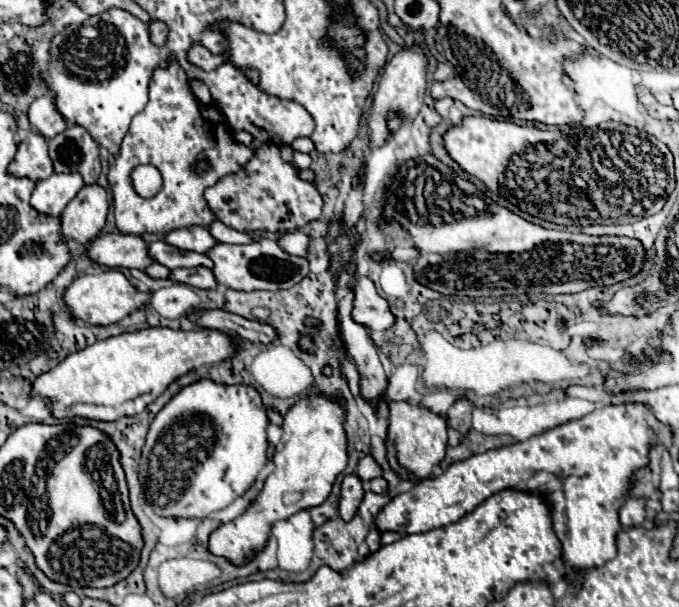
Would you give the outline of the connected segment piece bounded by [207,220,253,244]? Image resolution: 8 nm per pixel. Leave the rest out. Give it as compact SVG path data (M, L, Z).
M219 220L211 222L207 228L209 228L211 236L213 236L217 242L227 242L227 244L249 244L249 242L253 242L251 234L237 232L237 230L233 230L233 228L221 224Z

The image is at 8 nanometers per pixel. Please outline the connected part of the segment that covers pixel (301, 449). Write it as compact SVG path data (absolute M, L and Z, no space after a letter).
M309 396L295 402L283 420L283 436L271 458L275 470L267 476L263 490L241 516L221 524L215 532L211 532L211 554L227 558L233 566L243 566L267 546L275 522L287 520L299 510L319 506L327 500L335 478L345 470L347 464L343 412L343 402L331 402L323 396Z

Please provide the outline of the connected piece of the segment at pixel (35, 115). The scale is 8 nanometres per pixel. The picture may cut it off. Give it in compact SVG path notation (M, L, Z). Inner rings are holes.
M41 96L41 98L37 98L37 100L29 106L27 116L29 116L31 128L33 128L35 132L39 132L39 134L41 134L43 138L47 138L47 140L67 128L63 116L55 110L53 96Z

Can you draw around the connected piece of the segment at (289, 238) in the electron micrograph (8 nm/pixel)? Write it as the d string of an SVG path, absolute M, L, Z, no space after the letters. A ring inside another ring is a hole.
M299 230L297 232L289 232L289 234L285 234L285 236L281 236L277 240L279 248L285 250L287 254L293 254L293 256L305 256L307 242L309 242L309 238Z

